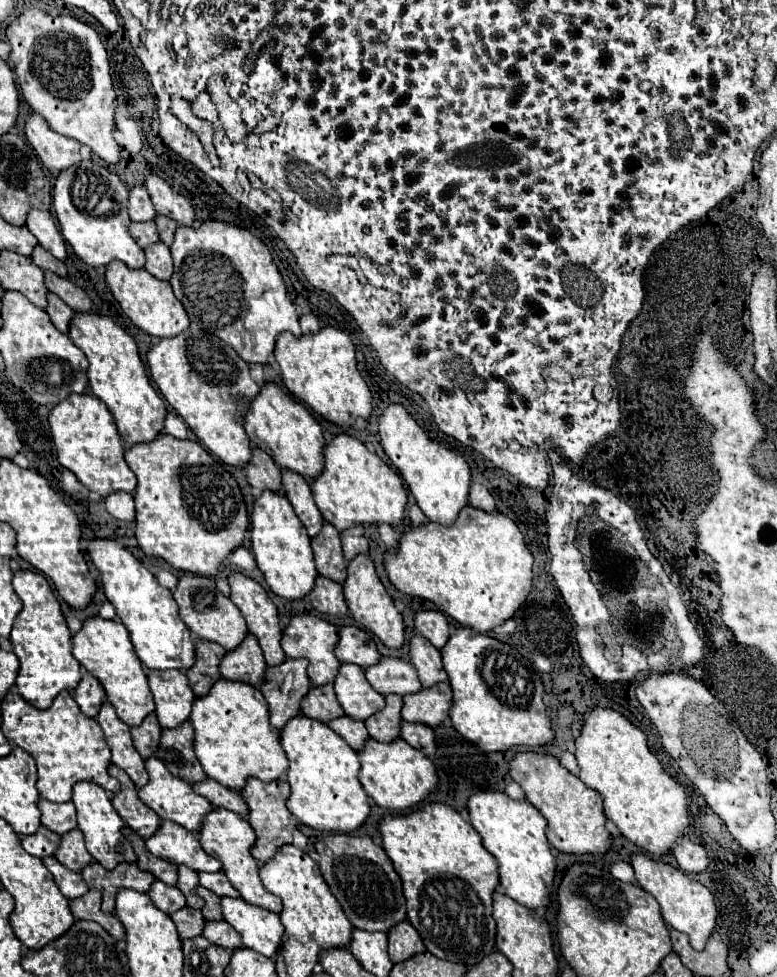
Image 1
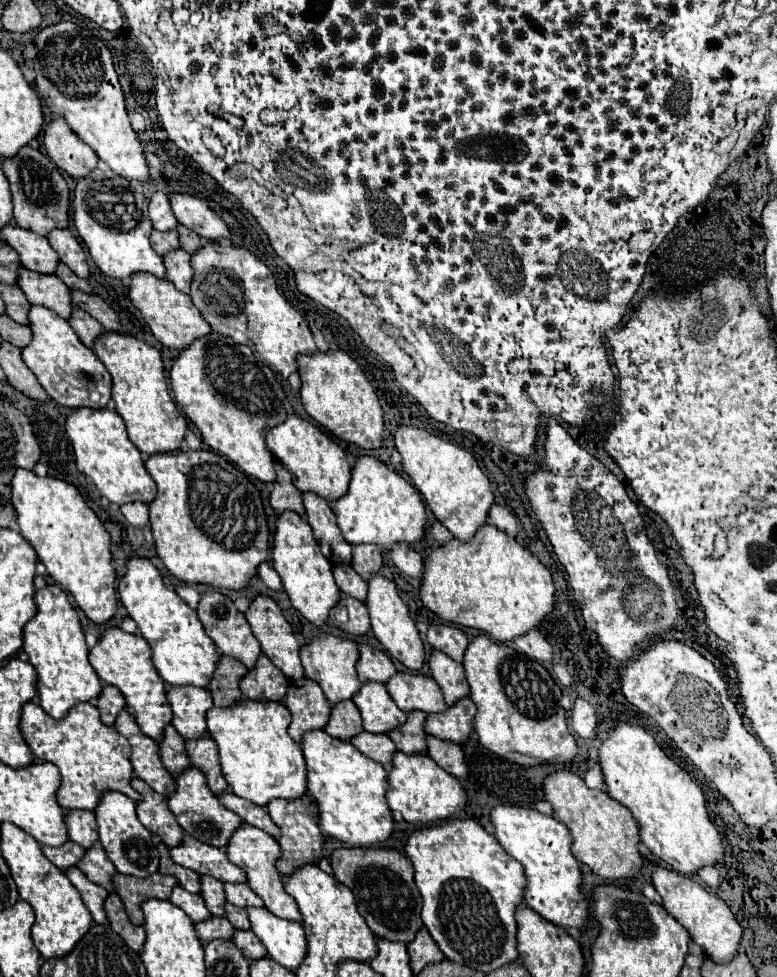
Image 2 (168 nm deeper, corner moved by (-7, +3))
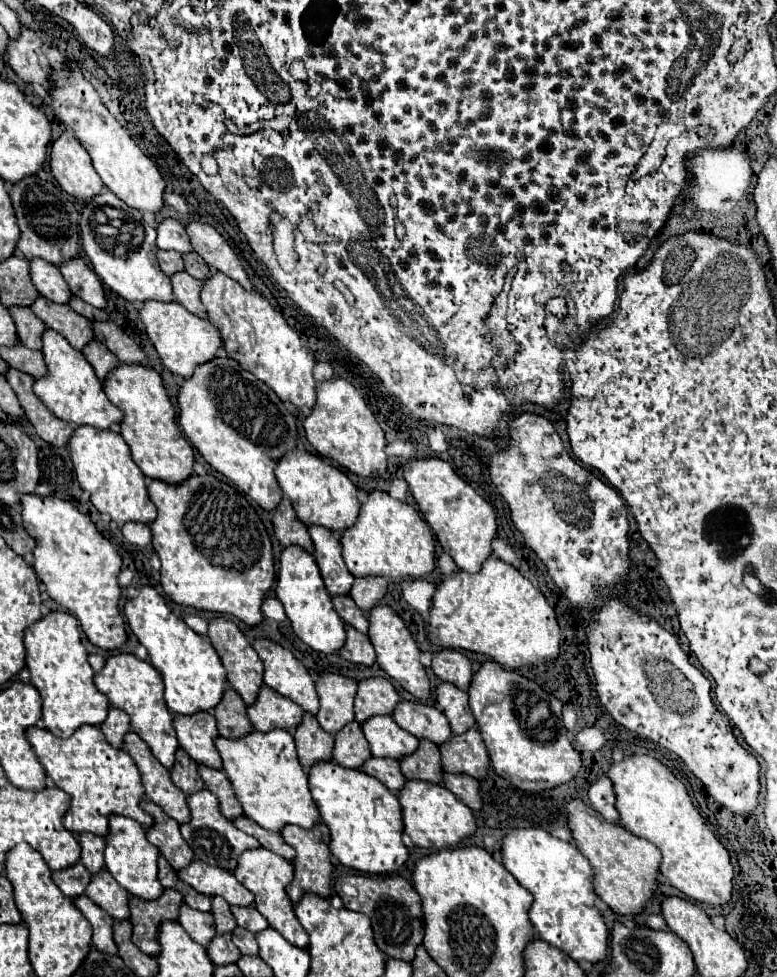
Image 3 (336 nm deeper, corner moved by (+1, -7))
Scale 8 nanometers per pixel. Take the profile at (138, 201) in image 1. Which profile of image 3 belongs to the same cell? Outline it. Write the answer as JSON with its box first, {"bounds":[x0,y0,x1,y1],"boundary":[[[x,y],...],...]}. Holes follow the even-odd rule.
{"bounds":[157,218,191,252],"boundary":[[[165,218],[157,224],[157,246],[163,250],[177,250],[177,252],[191,252],[189,238],[185,234],[185,228],[175,218]]]}

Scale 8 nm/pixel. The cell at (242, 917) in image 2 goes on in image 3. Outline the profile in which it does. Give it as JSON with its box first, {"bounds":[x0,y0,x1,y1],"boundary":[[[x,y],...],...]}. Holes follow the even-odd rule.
{"bounds":[233,928,257,954],"boundary":[[[235,928],[233,930],[233,944],[241,950],[241,954],[257,954],[257,942],[255,934],[245,930],[245,928]]]}

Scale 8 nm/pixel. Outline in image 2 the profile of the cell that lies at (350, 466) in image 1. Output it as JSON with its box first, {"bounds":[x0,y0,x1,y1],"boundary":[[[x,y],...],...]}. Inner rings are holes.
{"bounds":[331,456,427,550],"boundary":[[[361,456],[357,460],[351,472],[349,492],[335,500],[331,508],[349,544],[379,544],[391,550],[391,546],[401,542],[415,546],[427,532],[427,510],[417,488],[371,456]]]}

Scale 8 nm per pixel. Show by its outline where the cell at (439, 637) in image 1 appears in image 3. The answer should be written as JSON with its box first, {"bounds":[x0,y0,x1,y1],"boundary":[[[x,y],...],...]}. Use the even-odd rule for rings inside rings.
{"bounds":[431,650,473,690],"boundary":[[[459,650],[435,652],[431,670],[437,674],[437,678],[441,678],[445,682],[453,682],[461,690],[467,690],[469,678],[473,674],[469,658],[463,656]]]}

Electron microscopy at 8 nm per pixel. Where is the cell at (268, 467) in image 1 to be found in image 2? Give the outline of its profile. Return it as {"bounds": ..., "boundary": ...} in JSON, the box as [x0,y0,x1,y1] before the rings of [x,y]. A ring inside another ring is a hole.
{"bounds":[271,464,305,516],"boundary":[[[277,464],[277,480],[271,486],[271,506],[277,510],[277,514],[293,510],[299,516],[305,516],[301,492],[295,488],[291,474],[281,464]]]}

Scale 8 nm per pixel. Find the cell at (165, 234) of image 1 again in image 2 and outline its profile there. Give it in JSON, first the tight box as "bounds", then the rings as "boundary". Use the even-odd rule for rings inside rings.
{"bounds":[177,226,203,254],"boundary":[[[179,226],[177,230],[179,230],[179,242],[181,242],[181,248],[183,248],[183,250],[187,250],[189,254],[201,250],[203,242],[201,242],[201,238],[199,238],[195,232],[191,232],[191,230],[185,228],[185,226]]]}

